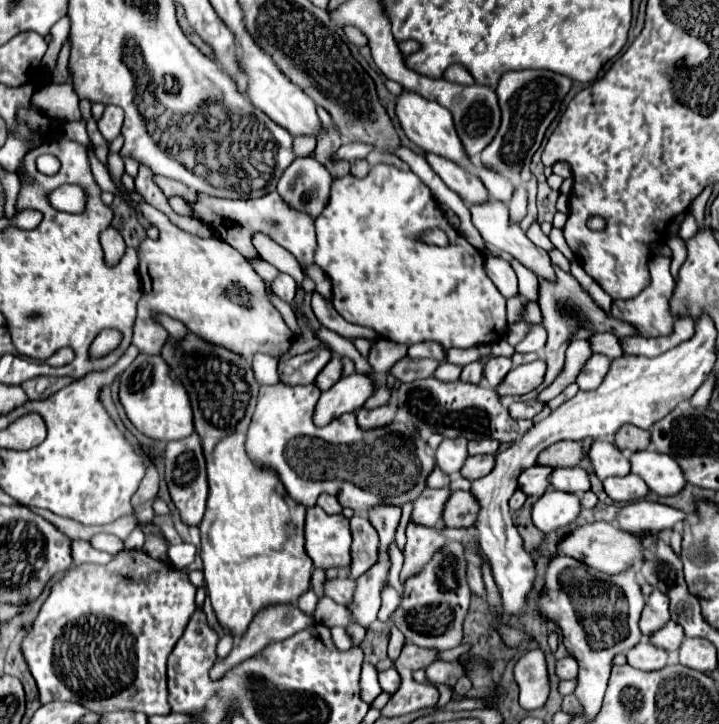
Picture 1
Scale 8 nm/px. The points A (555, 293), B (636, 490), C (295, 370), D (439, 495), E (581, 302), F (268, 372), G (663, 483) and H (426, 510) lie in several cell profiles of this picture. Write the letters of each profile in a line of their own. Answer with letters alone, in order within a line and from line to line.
A E
B
C
D H
F
G

